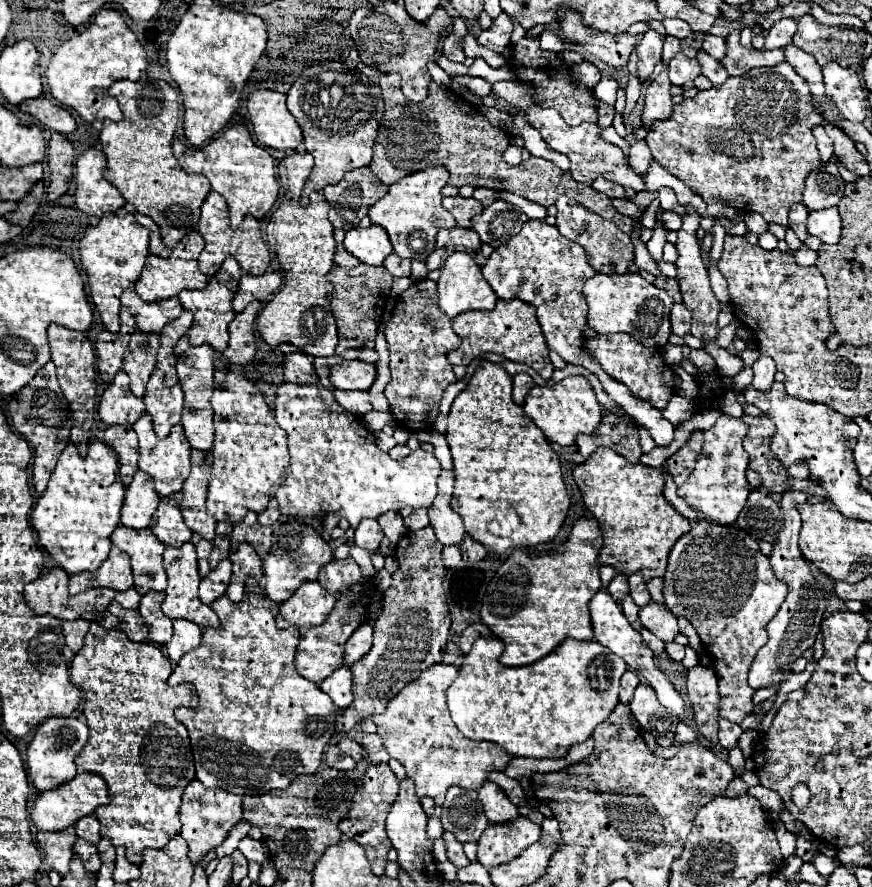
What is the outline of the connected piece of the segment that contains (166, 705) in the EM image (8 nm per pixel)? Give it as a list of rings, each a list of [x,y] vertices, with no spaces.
[[[91,622],[85,644],[75,654],[69,672],[71,680],[83,690],[83,712],[89,726],[89,740],[75,756],[75,764],[79,770],[95,772],[105,778],[111,798],[107,806],[101,806],[95,812],[101,824],[101,836],[109,838],[113,846],[123,846],[127,850],[127,860],[137,864],[141,862],[141,852],[145,848],[159,850],[181,830],[177,810],[185,786],[195,778],[195,766],[187,728],[175,720],[173,712],[181,707],[197,707],[198,694],[188,683],[167,684],[173,668],[169,658],[157,646],[149,642],[133,642],[123,630],[107,630],[101,622]]]

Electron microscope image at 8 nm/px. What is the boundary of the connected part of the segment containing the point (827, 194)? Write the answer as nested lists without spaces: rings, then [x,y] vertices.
[[[833,162],[821,164],[805,180],[803,204],[809,210],[821,210],[821,208],[837,206],[841,196],[843,196],[843,188],[845,188],[845,182],[839,174],[837,164],[833,164]]]

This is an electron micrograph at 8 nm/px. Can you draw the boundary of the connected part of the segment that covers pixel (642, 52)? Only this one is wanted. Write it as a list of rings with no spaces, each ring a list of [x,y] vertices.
[[[645,32],[641,44],[637,44],[637,54],[639,54],[639,64],[637,64],[637,74],[639,80],[645,82],[649,80],[653,68],[657,62],[661,62],[661,48],[665,42],[665,34],[657,32]]]

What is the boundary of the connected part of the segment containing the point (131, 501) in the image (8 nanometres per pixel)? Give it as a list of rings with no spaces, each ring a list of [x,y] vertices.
[[[139,470],[125,492],[125,502],[121,508],[121,524],[137,530],[147,528],[159,500],[161,498],[157,498],[153,480],[149,480],[149,476],[145,476],[145,472]]]

